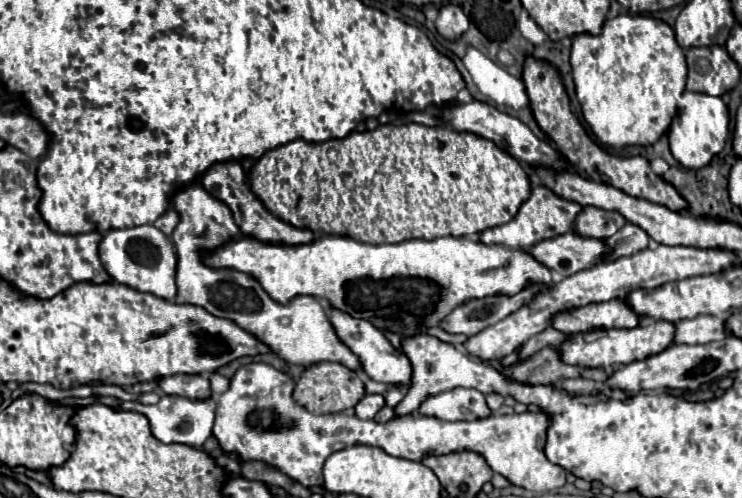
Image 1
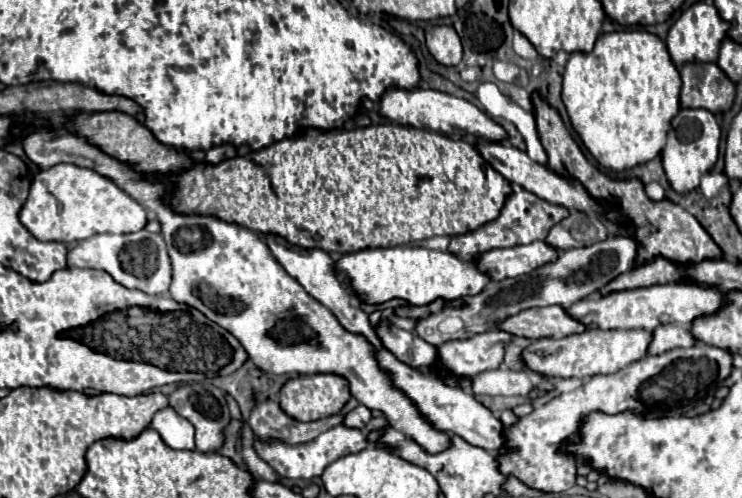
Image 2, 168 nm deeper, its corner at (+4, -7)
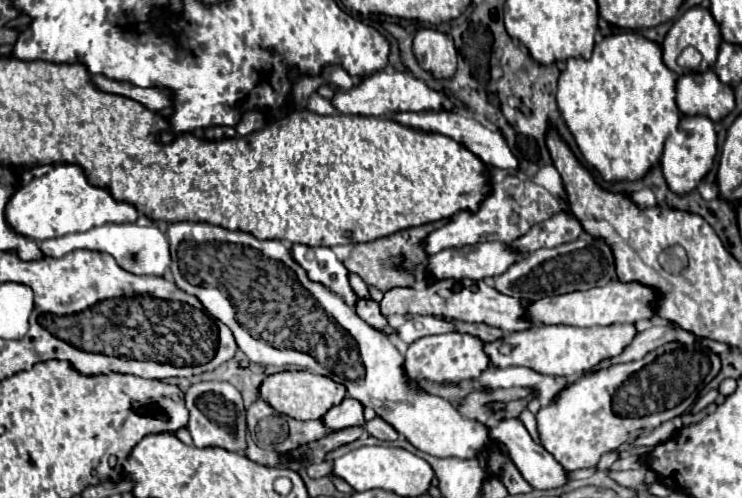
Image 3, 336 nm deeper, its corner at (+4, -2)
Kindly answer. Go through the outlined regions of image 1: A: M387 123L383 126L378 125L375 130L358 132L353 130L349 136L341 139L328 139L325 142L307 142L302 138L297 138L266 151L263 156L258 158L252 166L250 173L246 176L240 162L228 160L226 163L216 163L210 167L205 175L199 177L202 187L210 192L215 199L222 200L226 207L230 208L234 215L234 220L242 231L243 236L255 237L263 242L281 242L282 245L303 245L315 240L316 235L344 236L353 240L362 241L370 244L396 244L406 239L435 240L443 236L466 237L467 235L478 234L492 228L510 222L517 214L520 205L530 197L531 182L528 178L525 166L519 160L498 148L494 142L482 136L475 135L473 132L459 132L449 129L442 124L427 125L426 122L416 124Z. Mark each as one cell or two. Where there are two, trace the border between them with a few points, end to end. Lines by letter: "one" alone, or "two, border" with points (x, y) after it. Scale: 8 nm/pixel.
A: two, border (247, 176), (246, 183), (249, 190), (273, 215), (295, 227), (306, 228), (316, 234)

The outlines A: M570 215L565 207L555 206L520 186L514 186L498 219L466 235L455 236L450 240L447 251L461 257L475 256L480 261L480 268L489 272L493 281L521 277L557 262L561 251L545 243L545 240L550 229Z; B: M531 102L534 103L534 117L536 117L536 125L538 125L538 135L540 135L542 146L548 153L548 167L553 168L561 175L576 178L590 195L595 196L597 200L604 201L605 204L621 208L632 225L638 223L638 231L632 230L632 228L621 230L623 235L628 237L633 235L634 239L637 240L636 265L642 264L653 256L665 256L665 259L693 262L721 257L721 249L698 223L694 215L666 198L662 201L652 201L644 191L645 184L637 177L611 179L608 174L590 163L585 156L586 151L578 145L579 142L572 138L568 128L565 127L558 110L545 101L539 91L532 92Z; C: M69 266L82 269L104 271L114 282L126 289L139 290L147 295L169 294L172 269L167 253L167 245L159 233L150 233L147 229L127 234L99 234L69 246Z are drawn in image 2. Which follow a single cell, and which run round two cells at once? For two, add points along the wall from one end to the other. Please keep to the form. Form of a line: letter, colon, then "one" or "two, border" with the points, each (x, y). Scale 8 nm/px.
A: two, border (544, 241), (538, 239), (525, 244), (491, 249), (476, 257)
B: one
C: one

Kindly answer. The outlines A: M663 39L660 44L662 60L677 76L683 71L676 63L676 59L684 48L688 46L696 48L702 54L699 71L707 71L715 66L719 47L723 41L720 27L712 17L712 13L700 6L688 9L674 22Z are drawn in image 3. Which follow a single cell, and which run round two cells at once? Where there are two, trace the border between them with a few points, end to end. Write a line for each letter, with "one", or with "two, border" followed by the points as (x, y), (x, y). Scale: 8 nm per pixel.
A: one

